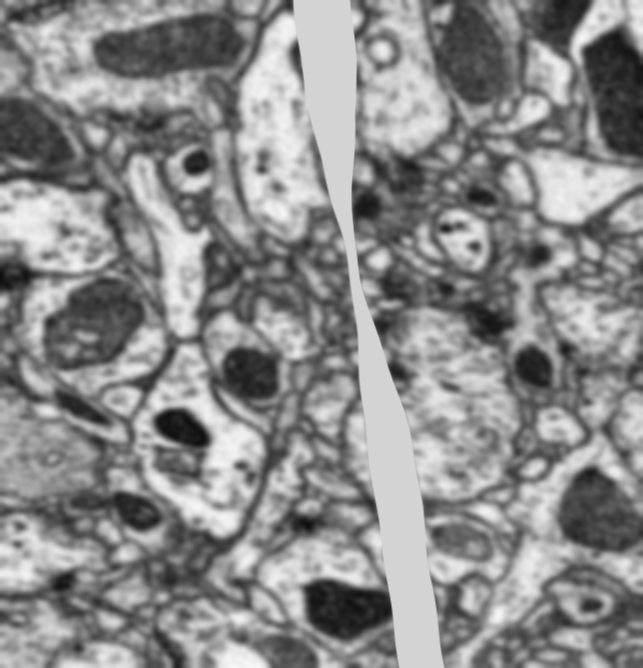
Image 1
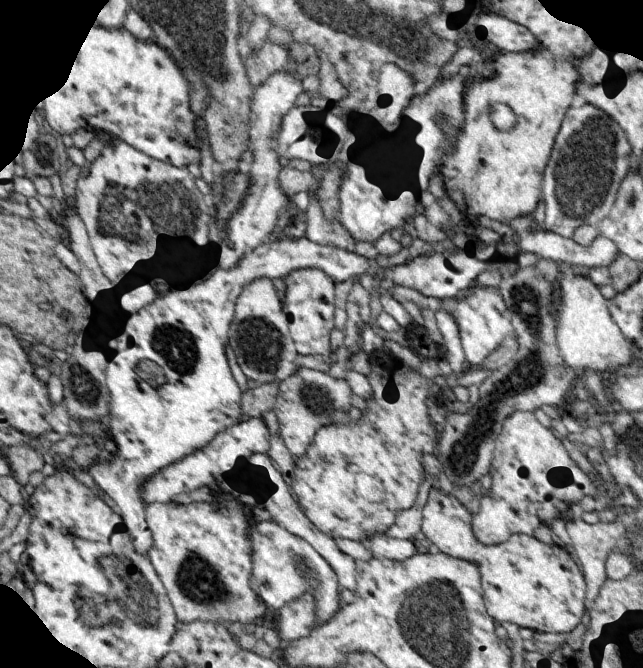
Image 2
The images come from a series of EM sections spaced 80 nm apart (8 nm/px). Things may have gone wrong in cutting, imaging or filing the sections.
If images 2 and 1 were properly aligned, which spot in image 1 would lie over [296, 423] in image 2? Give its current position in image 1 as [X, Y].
[327, 425]

